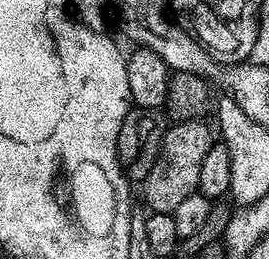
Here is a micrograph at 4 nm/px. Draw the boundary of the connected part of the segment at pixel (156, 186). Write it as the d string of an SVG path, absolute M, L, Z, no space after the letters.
M189 119L185 123L173 123L168 128L161 142L159 157L155 165L151 165L151 173L143 180L145 187L145 203L150 212L158 215L168 215L186 197L191 197L199 185L199 169L203 166L203 157L207 157L207 149L215 142L214 132L205 124L205 121Z

